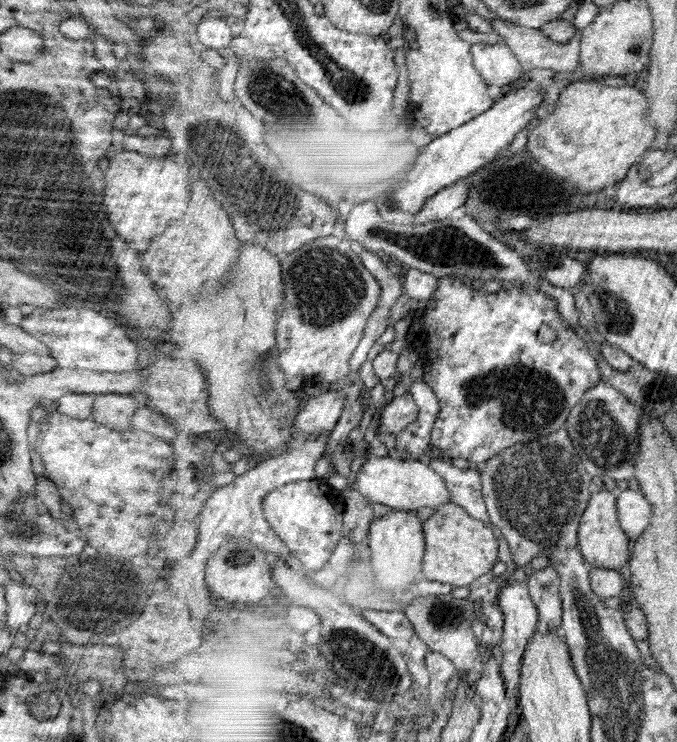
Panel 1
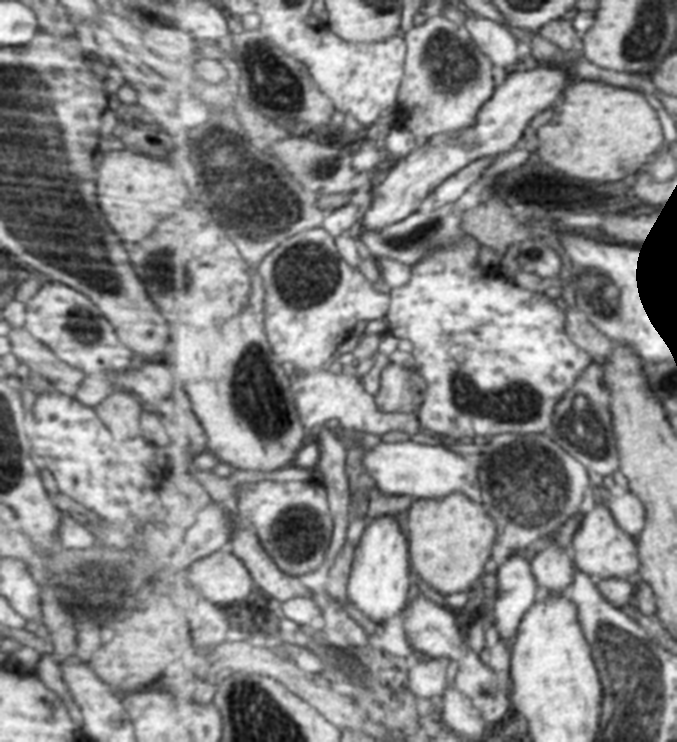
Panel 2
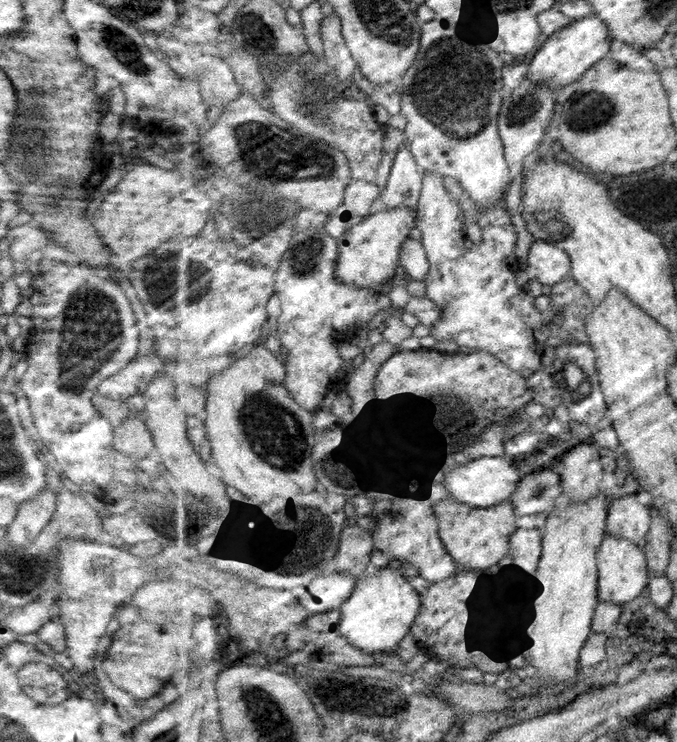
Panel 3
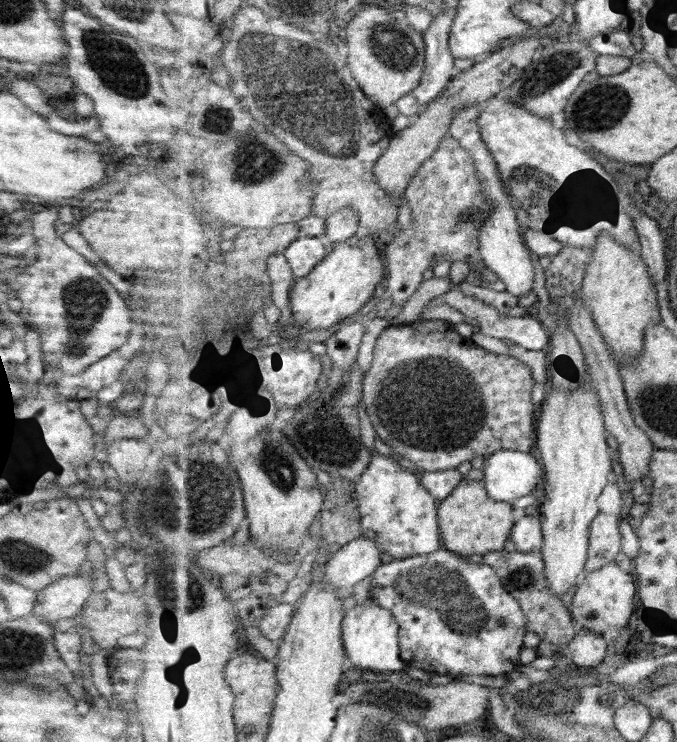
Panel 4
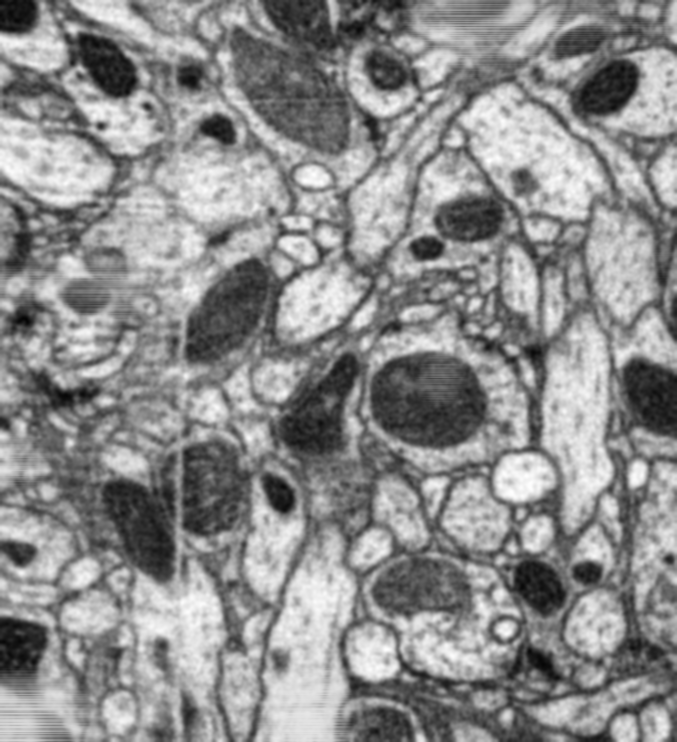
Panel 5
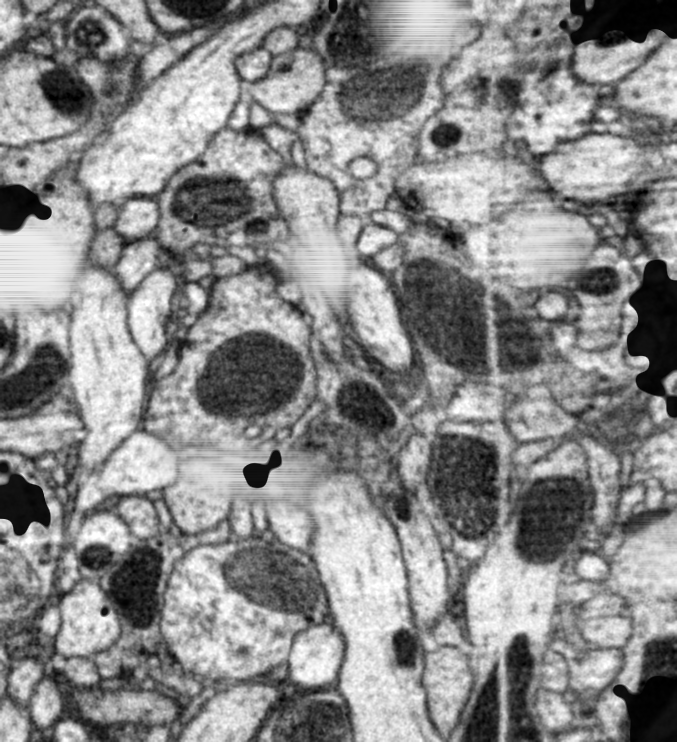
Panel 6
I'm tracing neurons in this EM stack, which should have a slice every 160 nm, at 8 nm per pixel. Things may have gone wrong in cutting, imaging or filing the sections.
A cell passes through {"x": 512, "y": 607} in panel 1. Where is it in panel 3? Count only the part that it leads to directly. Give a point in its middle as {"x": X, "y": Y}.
{"x": 527, "y": 543}

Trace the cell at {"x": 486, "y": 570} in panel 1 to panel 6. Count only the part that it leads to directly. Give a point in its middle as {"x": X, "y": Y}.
{"x": 201, "y": 493}

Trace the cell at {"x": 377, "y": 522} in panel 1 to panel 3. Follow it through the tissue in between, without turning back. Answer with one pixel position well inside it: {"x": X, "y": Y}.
{"x": 384, "y": 606}

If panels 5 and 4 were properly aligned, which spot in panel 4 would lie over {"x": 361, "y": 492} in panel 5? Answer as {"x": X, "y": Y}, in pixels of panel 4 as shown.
{"x": 363, "y": 490}

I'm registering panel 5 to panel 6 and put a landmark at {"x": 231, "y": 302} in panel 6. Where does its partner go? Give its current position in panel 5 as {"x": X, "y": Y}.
{"x": 450, "y": 319}

